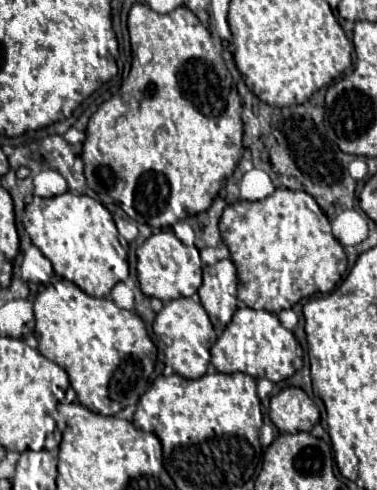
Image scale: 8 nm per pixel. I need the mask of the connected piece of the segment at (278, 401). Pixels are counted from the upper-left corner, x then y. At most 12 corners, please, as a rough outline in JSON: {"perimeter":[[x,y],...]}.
{"perimeter":[[300,387],[270,399],[280,433],[310,431],[318,407]]}

